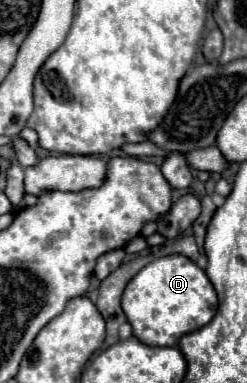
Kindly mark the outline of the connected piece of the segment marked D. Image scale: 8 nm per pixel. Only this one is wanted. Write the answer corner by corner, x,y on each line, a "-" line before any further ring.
180,254
156,258
144,266
122,294
122,310
132,326
134,338
146,346
176,346
184,334
206,326
216,314
218,298
212,282
192,260

